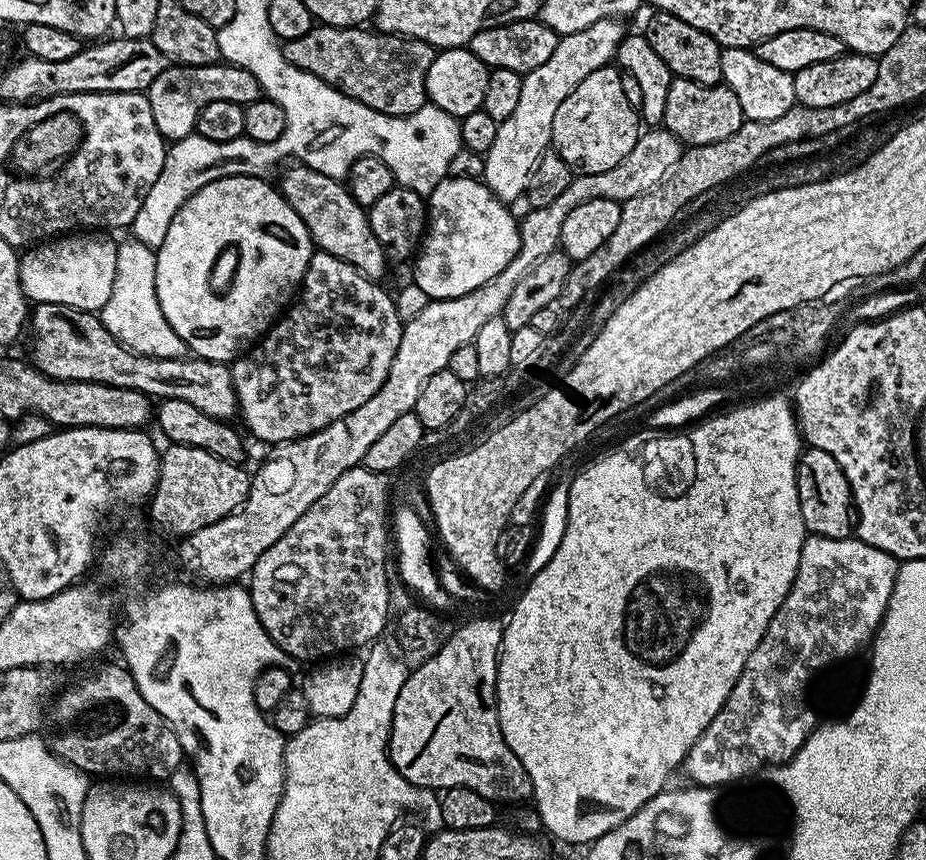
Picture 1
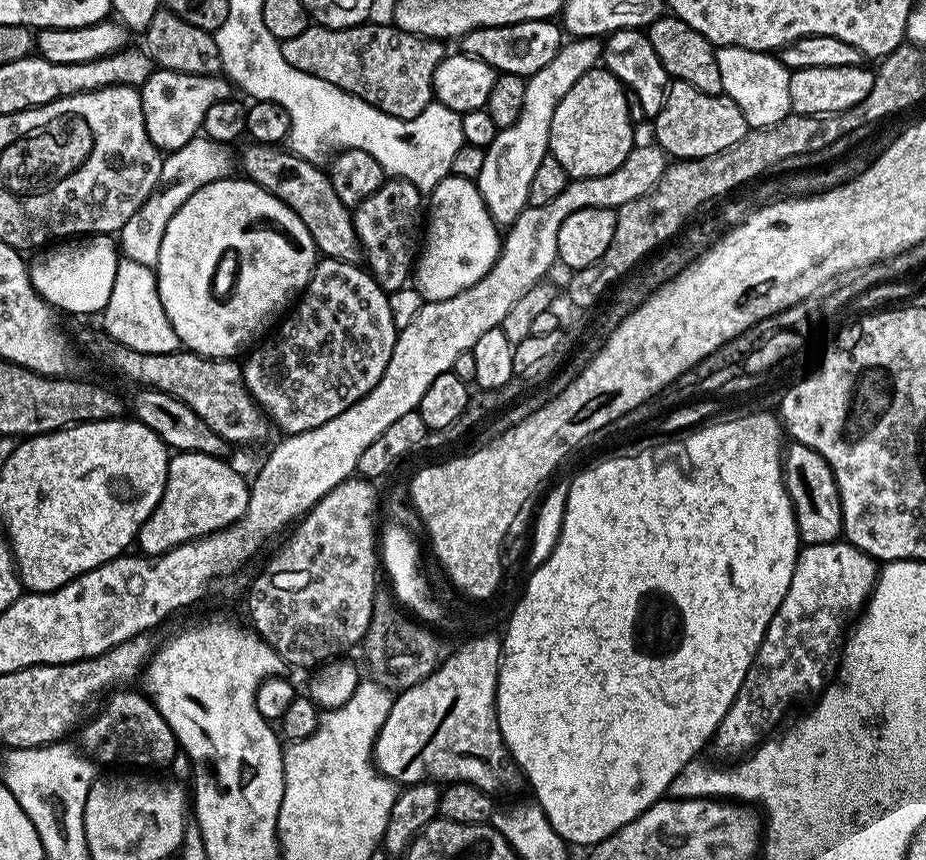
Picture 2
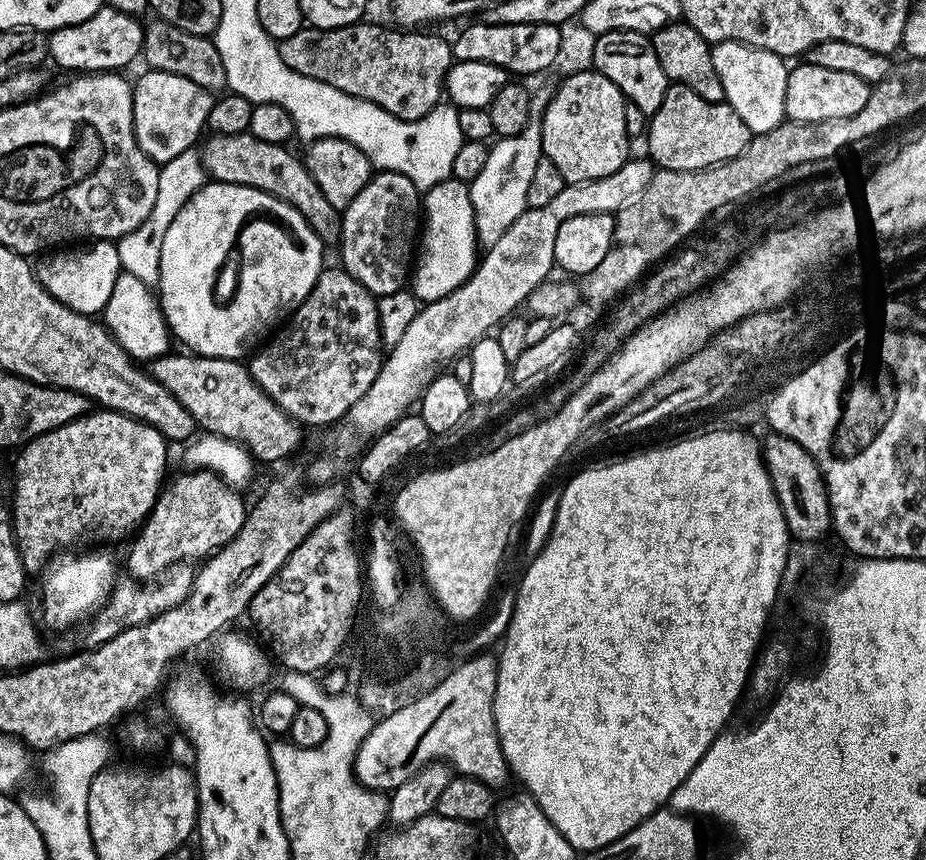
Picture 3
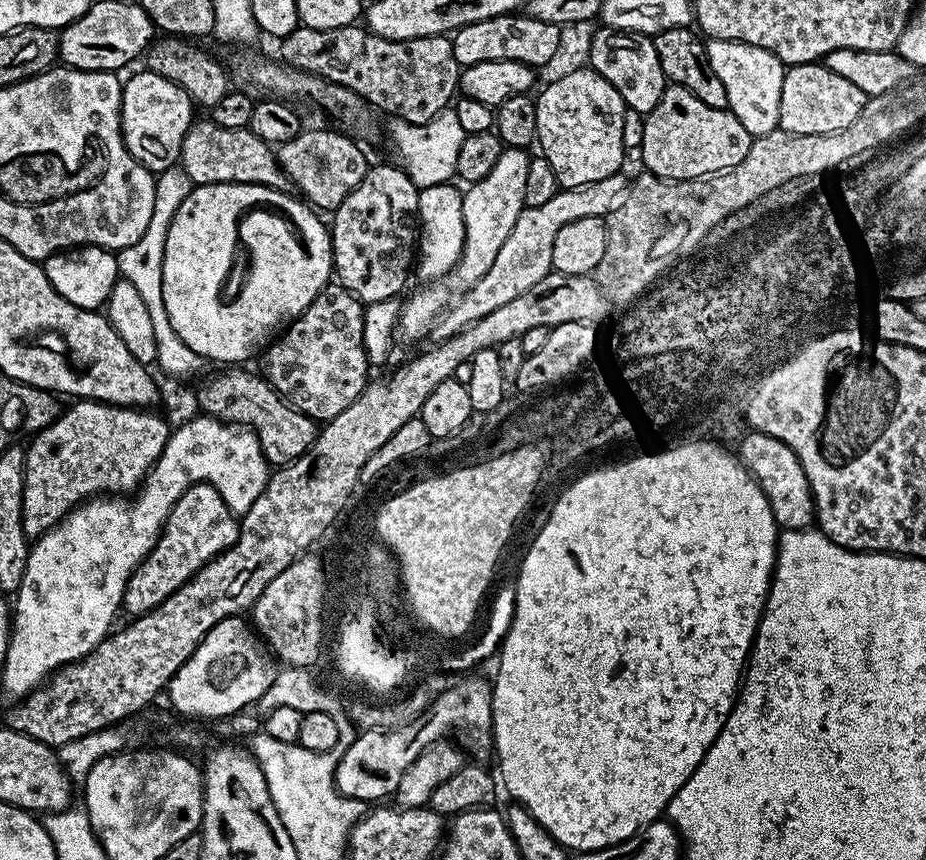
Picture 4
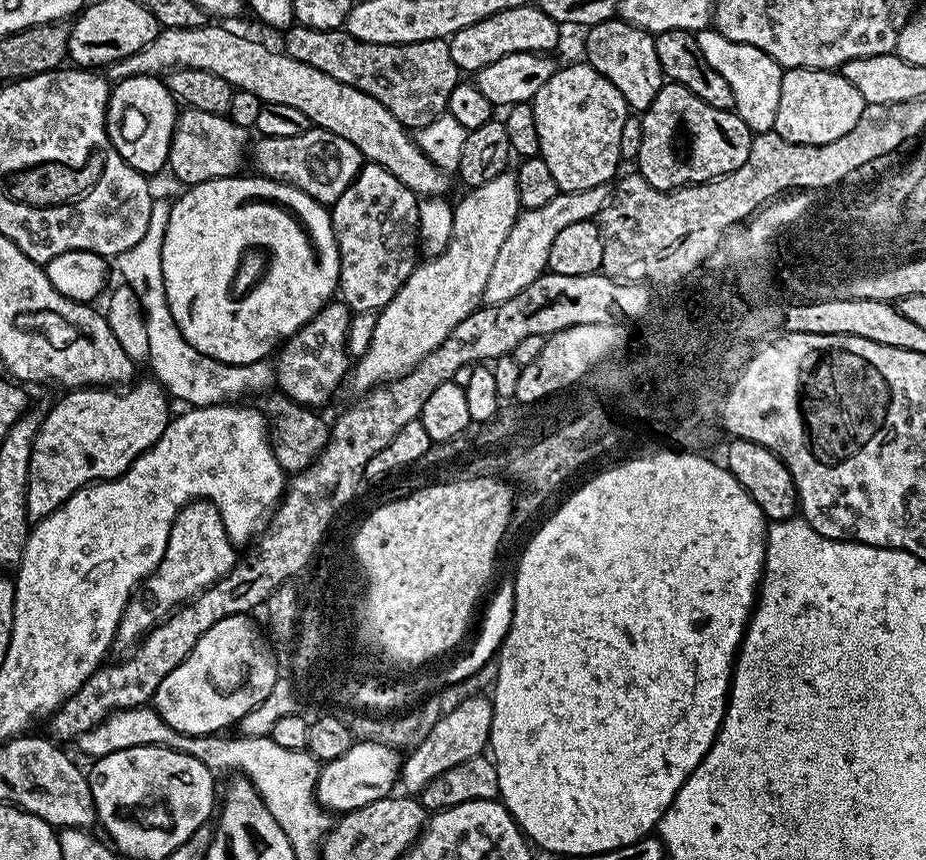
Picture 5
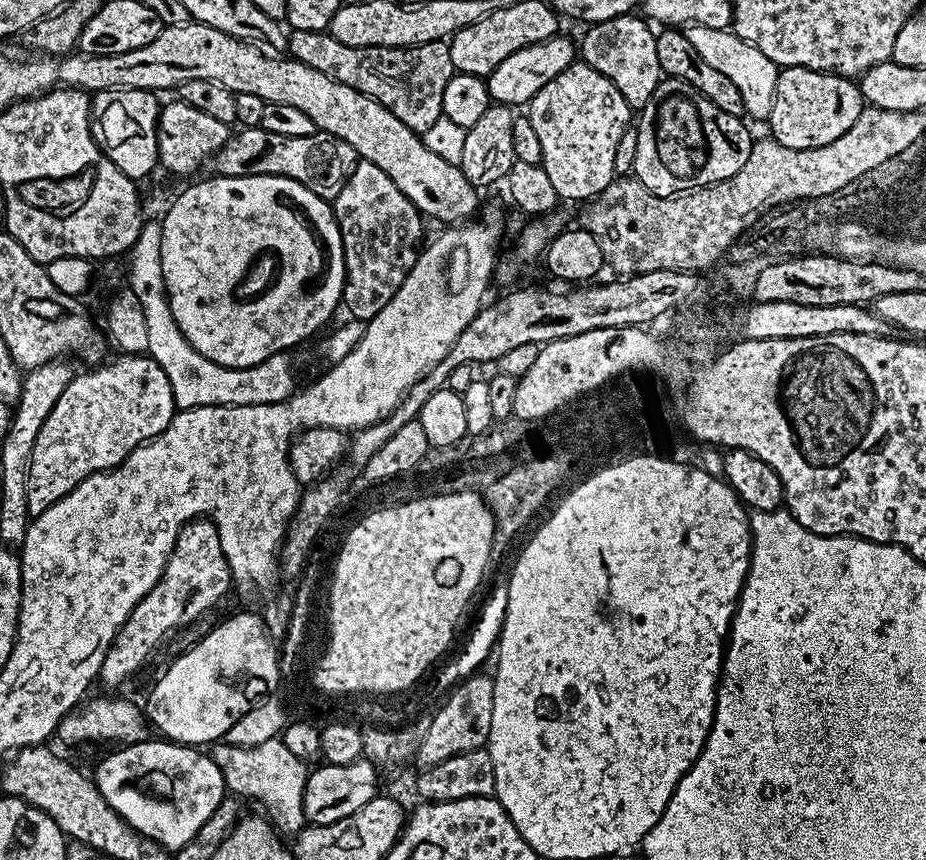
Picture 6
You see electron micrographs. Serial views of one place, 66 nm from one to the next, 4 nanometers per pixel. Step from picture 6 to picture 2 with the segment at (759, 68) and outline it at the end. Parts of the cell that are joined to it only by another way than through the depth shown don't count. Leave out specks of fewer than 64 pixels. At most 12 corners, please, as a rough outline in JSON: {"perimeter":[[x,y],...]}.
{"perimeter":[[716,48],[723,95],[749,129],[792,112],[792,72],[775,55]]}

